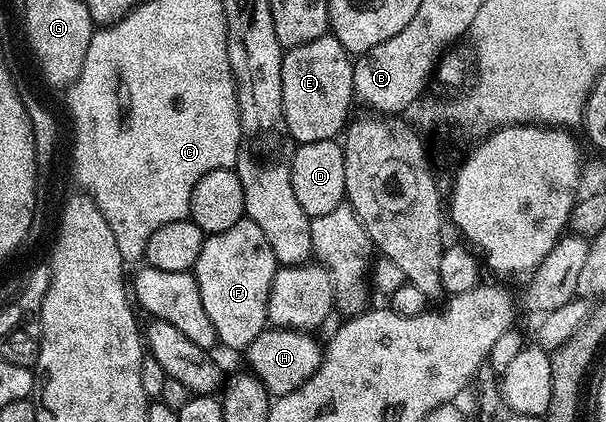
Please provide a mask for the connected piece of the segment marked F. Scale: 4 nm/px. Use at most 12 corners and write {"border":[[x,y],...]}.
{"border":[[248,216],[196,260],[216,340],[247,350],[269,324],[278,262]]}

